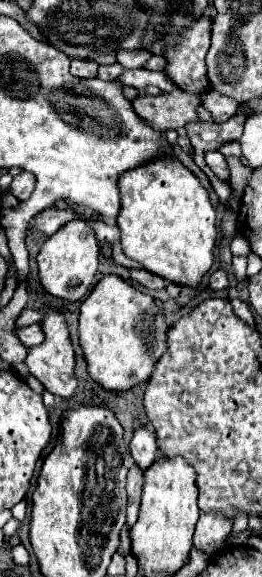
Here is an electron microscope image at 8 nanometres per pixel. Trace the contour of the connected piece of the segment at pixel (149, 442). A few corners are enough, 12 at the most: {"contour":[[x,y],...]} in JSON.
{"contour":[[138,426],[130,454],[142,470],[158,460],[156,432]]}

